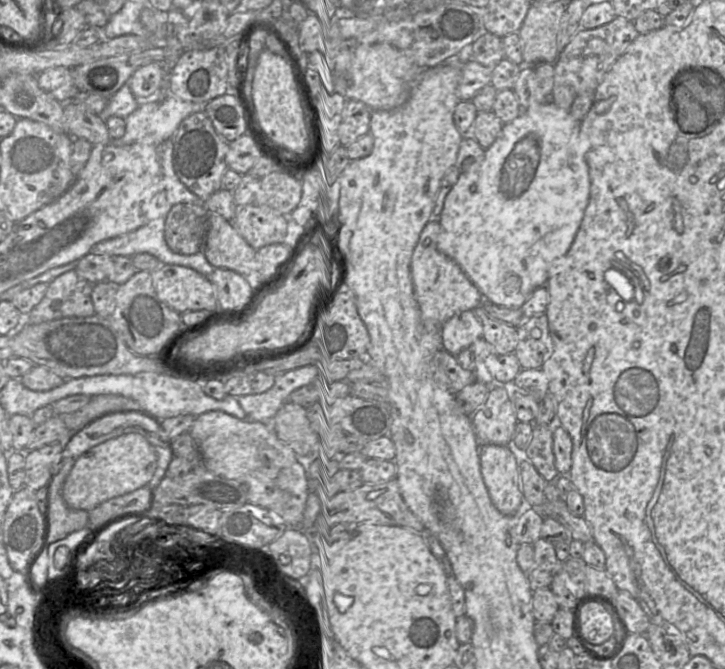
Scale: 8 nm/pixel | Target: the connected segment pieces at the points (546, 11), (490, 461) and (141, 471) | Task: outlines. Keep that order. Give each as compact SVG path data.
M533 1L518 31L523 65L556 63L558 34L566 5L562 1Z
M509 446L479 447L481 474L492 503L502 514L519 517L526 508L532 507L525 503L517 455Z
M129 433L105 441L74 463L66 477L62 497L68 507L90 511L101 503L146 486L157 468L157 454L148 440L137 433Z

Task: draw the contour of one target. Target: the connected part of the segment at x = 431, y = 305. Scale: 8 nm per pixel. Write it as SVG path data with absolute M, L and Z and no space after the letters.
M431 220L423 228L414 248L410 270L414 294L423 324L428 329L440 327L453 316L464 311L474 311L485 299L462 269L438 250L442 228L438 220Z

